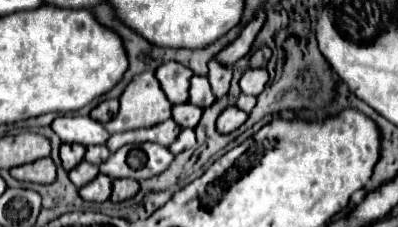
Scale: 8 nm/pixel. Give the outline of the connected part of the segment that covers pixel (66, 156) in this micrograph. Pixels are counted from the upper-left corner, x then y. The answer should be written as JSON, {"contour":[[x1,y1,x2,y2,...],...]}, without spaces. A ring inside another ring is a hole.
{"contour":[[62,144,60,146,60,160,66,170,72,170,76,164,84,160,84,146,82,144]]}

